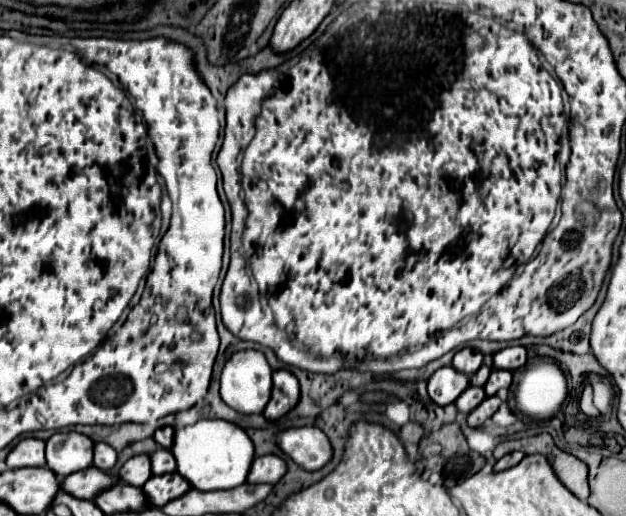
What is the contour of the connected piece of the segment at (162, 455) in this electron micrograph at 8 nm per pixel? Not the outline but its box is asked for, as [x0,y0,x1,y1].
[149,449,175,475]

